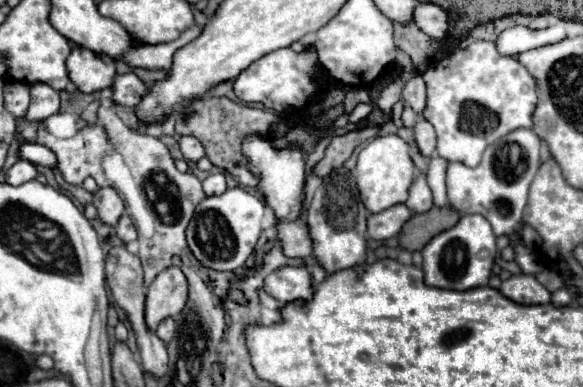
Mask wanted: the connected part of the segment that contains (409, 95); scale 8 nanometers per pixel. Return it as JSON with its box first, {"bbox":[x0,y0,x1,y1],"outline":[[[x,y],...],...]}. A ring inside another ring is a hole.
{"bbox":[402,74,426,114],"outline":[[[414,74],[414,76],[406,82],[406,86],[404,86],[404,90],[402,90],[402,98],[404,98],[404,102],[406,102],[416,114],[424,112],[424,104],[426,104],[426,84],[424,84],[424,80],[422,80],[422,74]]]}

